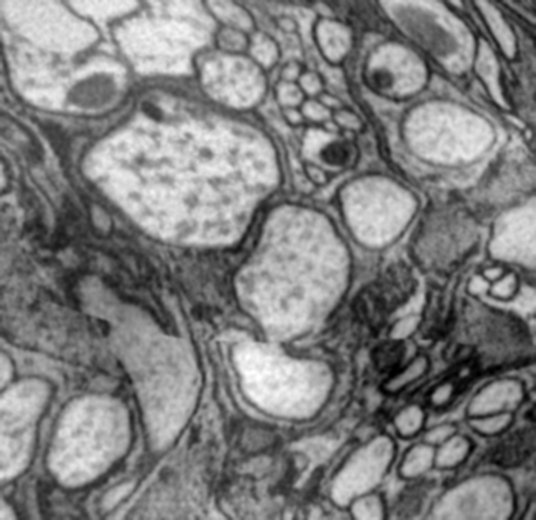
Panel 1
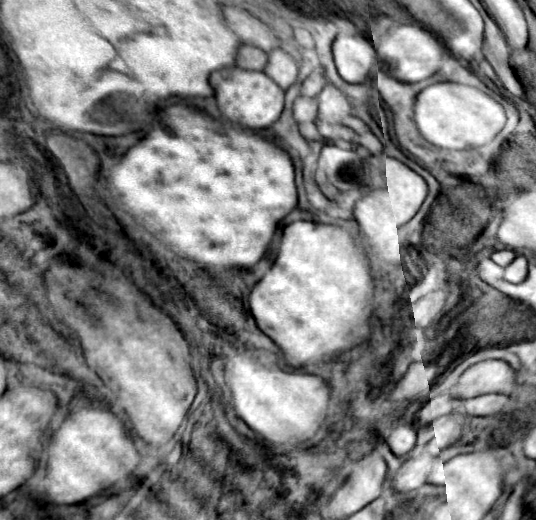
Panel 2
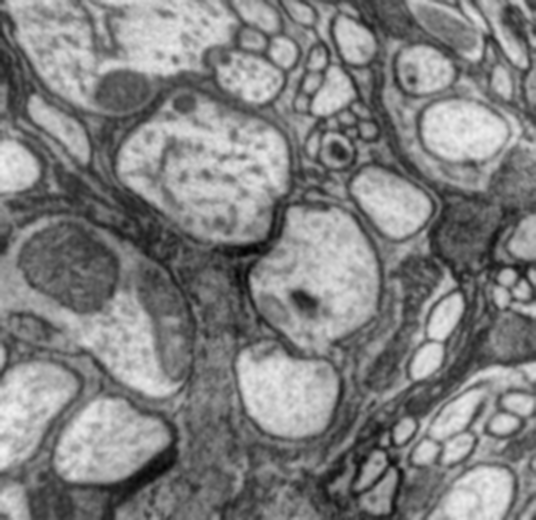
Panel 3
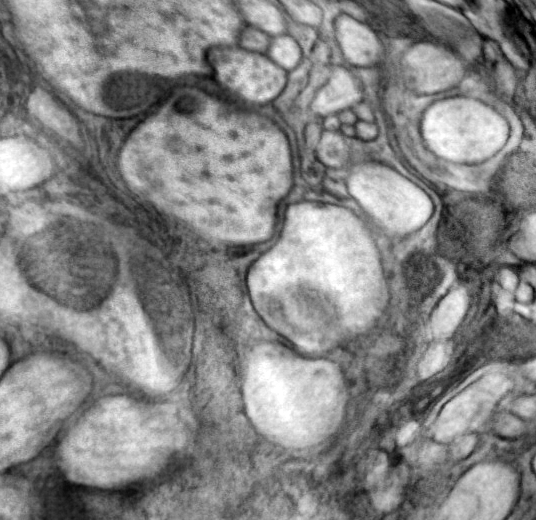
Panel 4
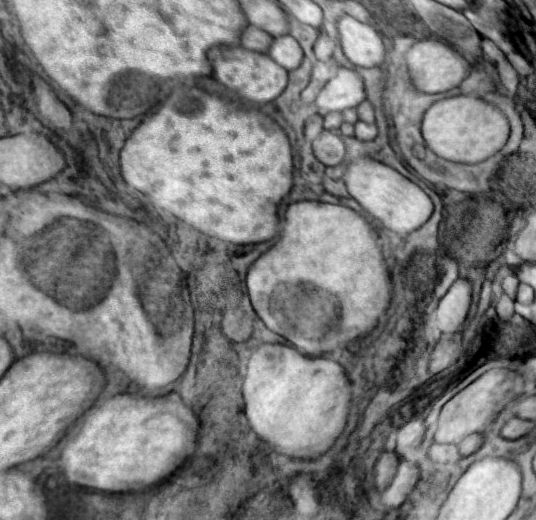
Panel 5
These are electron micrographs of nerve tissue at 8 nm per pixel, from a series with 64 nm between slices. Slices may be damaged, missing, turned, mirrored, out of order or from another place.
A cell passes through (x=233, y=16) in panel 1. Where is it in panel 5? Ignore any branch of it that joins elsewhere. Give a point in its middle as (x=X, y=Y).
(x=263, y=13)

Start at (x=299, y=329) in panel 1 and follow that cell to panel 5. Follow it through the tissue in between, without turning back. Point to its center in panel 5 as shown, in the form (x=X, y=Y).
(x=327, y=245)

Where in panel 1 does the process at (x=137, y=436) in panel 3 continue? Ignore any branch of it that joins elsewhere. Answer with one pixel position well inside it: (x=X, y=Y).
(x=94, y=433)

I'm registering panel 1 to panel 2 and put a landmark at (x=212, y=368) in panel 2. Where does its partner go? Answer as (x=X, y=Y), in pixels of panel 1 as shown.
(x=221, y=353)

